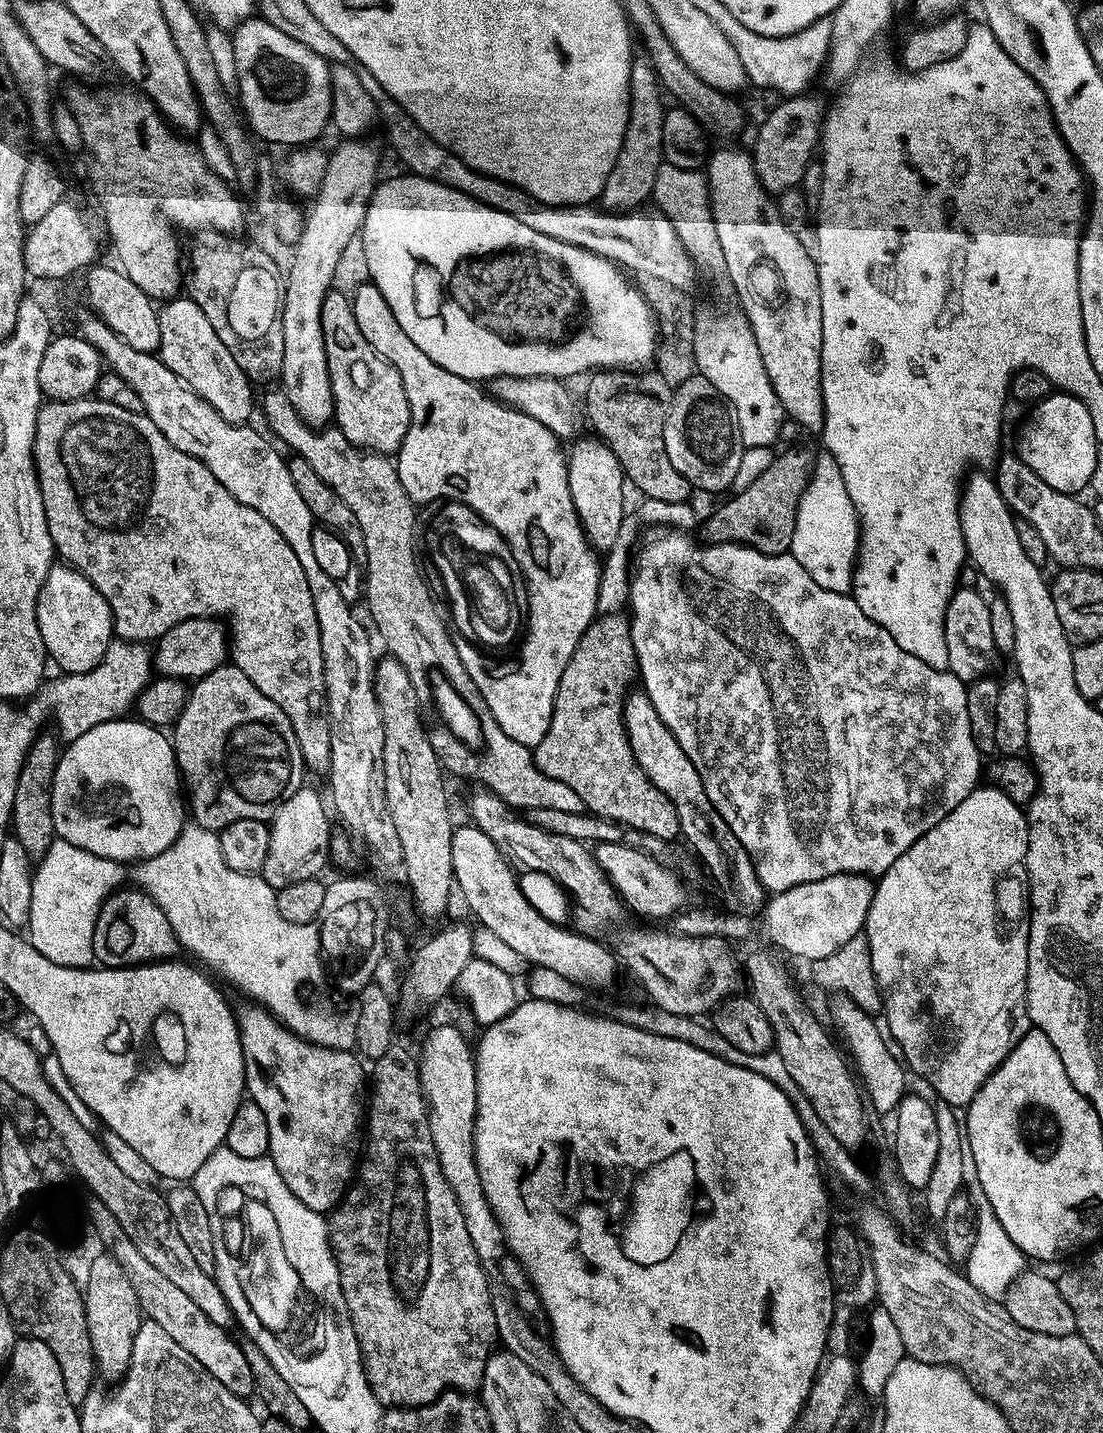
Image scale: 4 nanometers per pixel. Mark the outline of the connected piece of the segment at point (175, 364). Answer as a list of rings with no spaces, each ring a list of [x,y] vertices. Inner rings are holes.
[[[173,298],[158,312],[160,318],[160,360],[193,392],[198,393],[226,422],[247,425],[252,401],[253,385],[248,376],[234,362],[234,354],[218,338],[206,314],[192,299]]]

